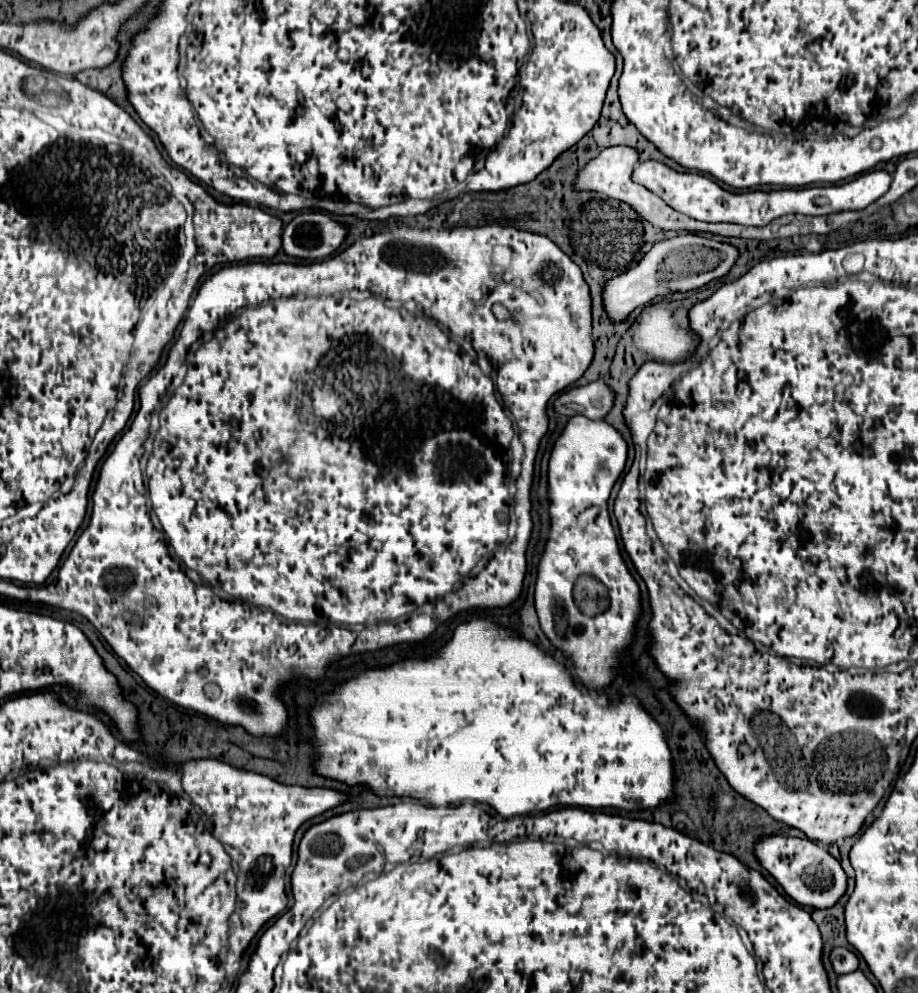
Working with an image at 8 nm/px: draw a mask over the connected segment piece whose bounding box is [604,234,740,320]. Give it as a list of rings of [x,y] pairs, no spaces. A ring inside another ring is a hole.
[[[680,234],[670,240],[662,240],[628,272],[612,278],[604,290],[604,304],[612,320],[624,320],[634,308],[648,304],[652,298],[670,292],[690,292],[718,280],[730,272],[736,264],[740,250],[730,242],[704,238],[700,234]]]

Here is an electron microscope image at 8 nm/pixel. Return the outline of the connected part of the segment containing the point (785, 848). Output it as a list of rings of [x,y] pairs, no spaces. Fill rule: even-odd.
[[[766,836],[758,842],[756,856],[760,864],[778,880],[784,892],[800,906],[832,908],[846,892],[846,874],[840,862],[824,846],[814,844],[812,840]]]

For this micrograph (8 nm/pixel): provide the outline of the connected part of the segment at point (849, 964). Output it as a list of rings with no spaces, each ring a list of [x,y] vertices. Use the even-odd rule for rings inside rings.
[[[834,948],[830,954],[836,974],[848,974],[858,970],[858,956],[848,948]]]

